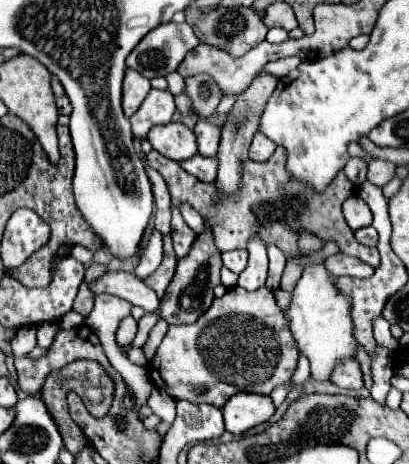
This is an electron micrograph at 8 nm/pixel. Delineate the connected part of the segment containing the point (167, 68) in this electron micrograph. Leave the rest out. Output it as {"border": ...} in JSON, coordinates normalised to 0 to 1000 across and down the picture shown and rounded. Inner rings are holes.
{"border":[[[408,47],[369,65],[340,99],[330,99],[311,125],[311,142],[364,172],[408,164],[433,151],[452,116],[482,95],[487,86],[457,47]]]}

